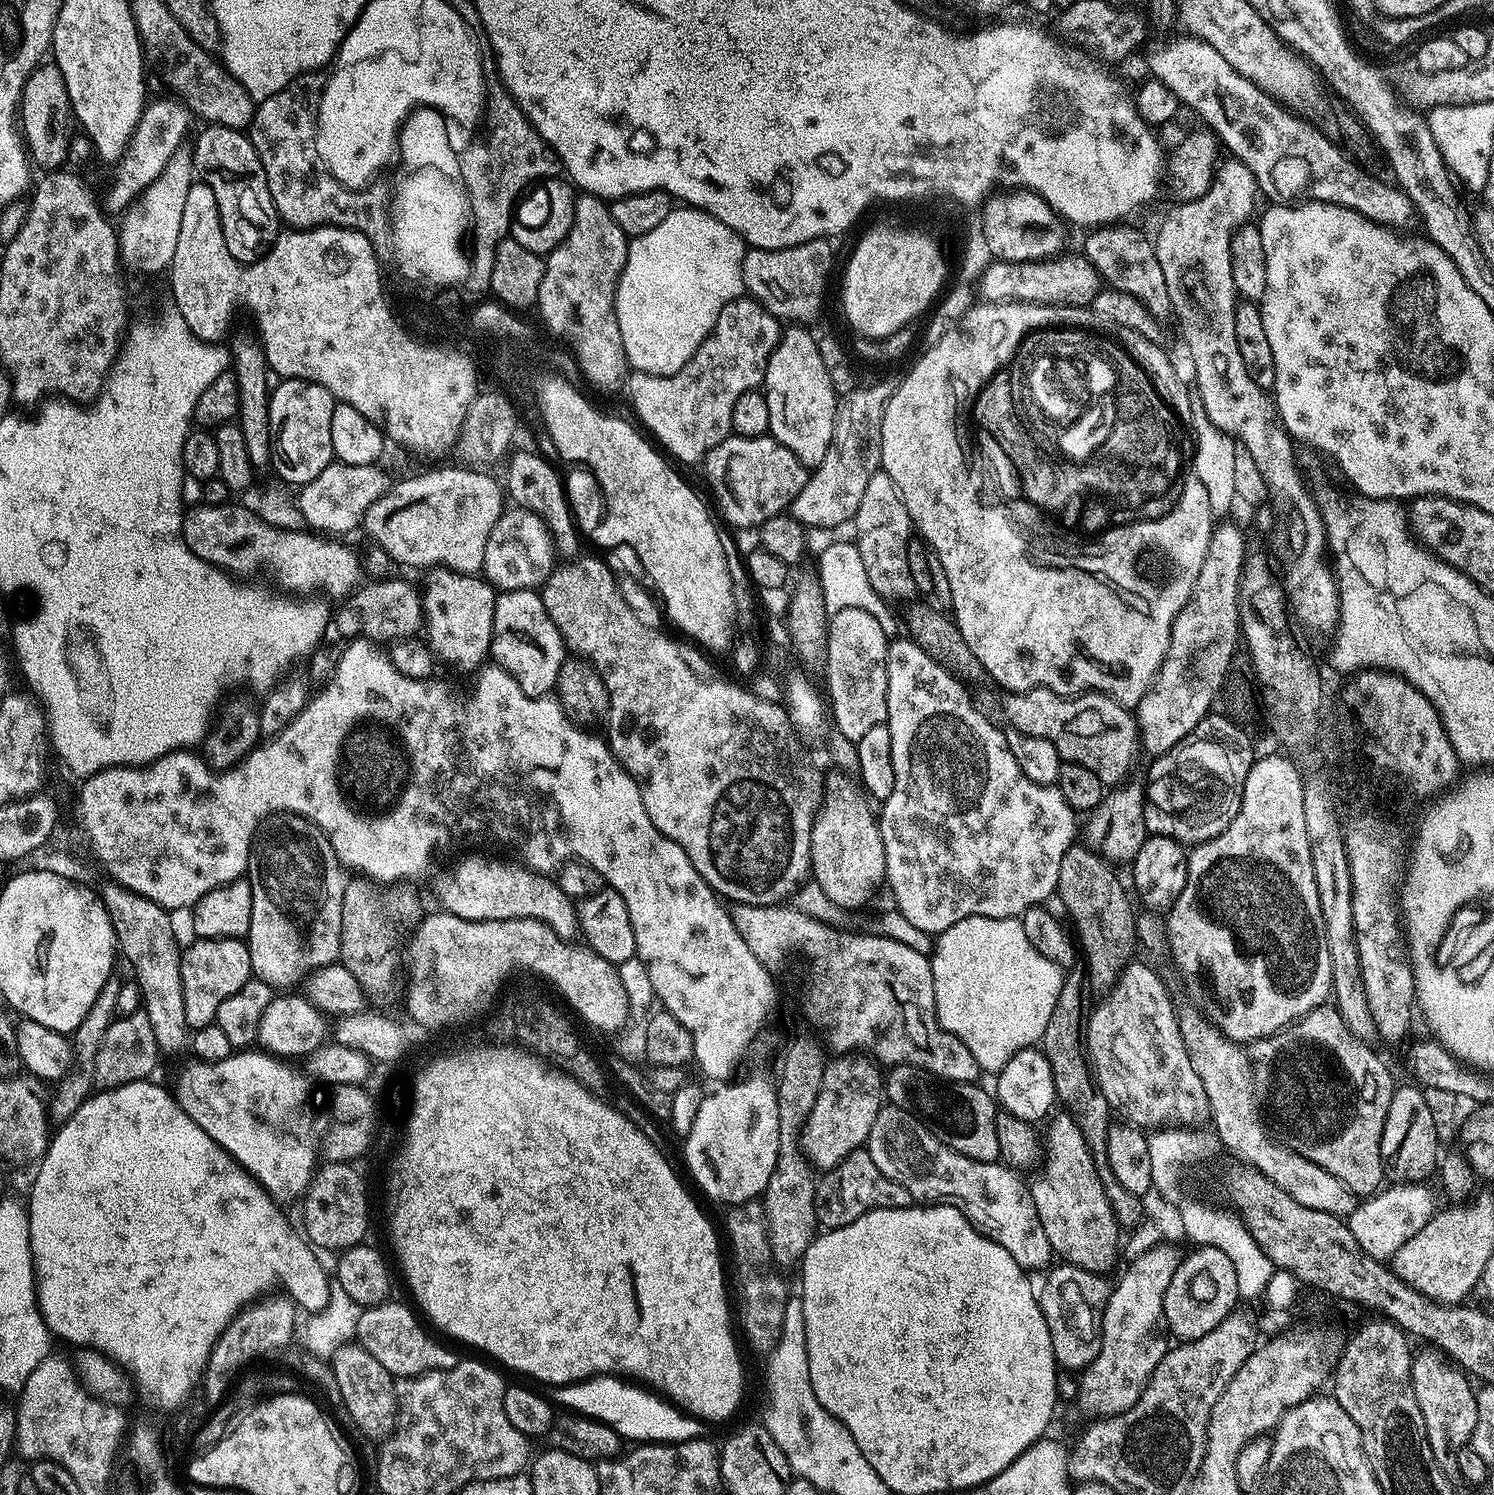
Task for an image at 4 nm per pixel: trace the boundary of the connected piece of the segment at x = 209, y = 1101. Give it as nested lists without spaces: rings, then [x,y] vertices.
[[[240,1050],[230,1058],[226,1058],[222,1062],[214,1062],[213,1064],[195,1058],[189,1059],[189,1061],[189,1064],[181,1070],[180,1077],[176,1080],[176,1088],[174,1087],[176,1101],[180,1103],[182,1110],[186,1110],[186,1114],[190,1114],[190,1118],[194,1118],[194,1122],[198,1122],[198,1126],[202,1126],[202,1130],[206,1130],[206,1134],[210,1134],[210,1138],[214,1138],[214,1142],[218,1142],[218,1146],[226,1149],[272,1195],[273,1200],[285,1202],[284,1200],[292,1200],[296,1195],[297,1199],[301,1194],[307,1192],[308,1184],[312,1181],[312,1177],[318,1167],[318,1140],[315,1135],[312,1137],[312,1112],[308,1109],[309,1077],[303,1071],[299,1070],[298,1072],[294,1068],[288,1069],[284,1065],[287,1063],[283,1059],[277,1058],[263,1050]]]

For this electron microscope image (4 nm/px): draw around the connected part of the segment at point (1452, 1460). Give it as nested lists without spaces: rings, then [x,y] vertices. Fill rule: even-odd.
[[[1417,1355],[1413,1359],[1412,1385],[1414,1398],[1418,1398],[1418,1410],[1422,1410],[1424,1415],[1426,1438],[1430,1442],[1436,1466],[1445,1477],[1452,1478],[1458,1473],[1456,1450],[1471,1441],[1474,1422],[1478,1420],[1476,1392],[1472,1388],[1473,1381],[1459,1367],[1453,1366],[1439,1355],[1436,1356]]]

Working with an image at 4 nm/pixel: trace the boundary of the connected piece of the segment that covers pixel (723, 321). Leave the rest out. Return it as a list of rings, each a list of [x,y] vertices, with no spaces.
[[[751,298],[730,301],[726,306],[722,306],[722,314],[718,314],[718,322],[714,322],[711,337],[704,340],[702,346],[698,346],[690,362],[682,366],[682,370],[672,376],[651,376],[637,371],[629,375],[626,393],[628,392],[629,398],[632,399],[632,408],[636,411],[637,418],[653,432],[651,435],[655,443],[669,457],[677,456],[684,464],[692,464],[695,460],[696,463],[703,461],[705,454],[714,446],[718,446],[721,438],[732,432],[734,402],[738,402],[744,392],[759,389],[763,385],[768,359],[781,335],[781,321],[769,312],[761,301]]]

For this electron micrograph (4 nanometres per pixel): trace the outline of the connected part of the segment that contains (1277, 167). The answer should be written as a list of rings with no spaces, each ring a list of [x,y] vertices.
[[[1187,34],[1181,35],[1181,40],[1172,40],[1169,44],[1164,45],[1158,49],[1156,53],[1148,60],[1148,68],[1155,79],[1161,80],[1163,84],[1174,93],[1180,100],[1181,105],[1185,109],[1189,108],[1192,112],[1197,112],[1202,119],[1205,120],[1207,127],[1214,133],[1217,141],[1225,149],[1228,148],[1233,157],[1237,160],[1241,160],[1246,166],[1246,170],[1250,170],[1250,174],[1254,174],[1256,179],[1256,186],[1261,197],[1264,196],[1268,199],[1268,202],[1275,202],[1277,204],[1292,204],[1293,202],[1319,202],[1321,204],[1338,204],[1342,208],[1349,208],[1354,210],[1358,214],[1362,214],[1366,219],[1372,220],[1376,224],[1387,224],[1389,226],[1400,226],[1396,224],[1404,224],[1411,216],[1414,216],[1414,209],[1412,206],[1412,200],[1405,192],[1401,192],[1399,187],[1393,186],[1391,183],[1383,184],[1382,181],[1376,177],[1371,176],[1370,173],[1364,169],[1359,168],[1352,160],[1347,160],[1344,157],[1344,152],[1335,144],[1332,140],[1327,140],[1326,137],[1320,133],[1321,129],[1317,125],[1301,118],[1297,113],[1287,109],[1283,104],[1277,104],[1272,97],[1267,96],[1265,92],[1259,88],[1254,82],[1250,82],[1250,78],[1242,78],[1242,74],[1238,74],[1238,70],[1234,70],[1234,66],[1230,66],[1230,62],[1226,62],[1226,58],[1222,58],[1222,54],[1218,54],[1218,50],[1214,50],[1214,46],[1210,46],[1206,42],[1196,39],[1195,36],[1189,36]]]

